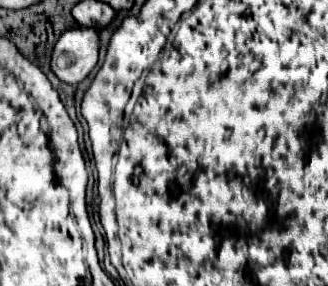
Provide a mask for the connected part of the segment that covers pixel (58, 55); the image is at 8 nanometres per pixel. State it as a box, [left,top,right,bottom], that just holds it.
[51,27,99,85]

